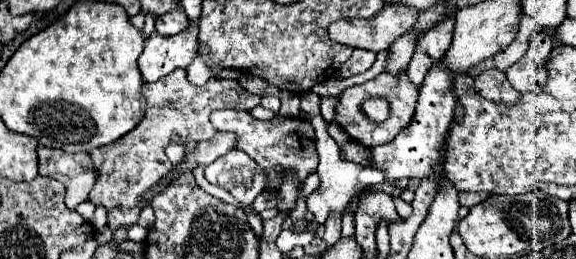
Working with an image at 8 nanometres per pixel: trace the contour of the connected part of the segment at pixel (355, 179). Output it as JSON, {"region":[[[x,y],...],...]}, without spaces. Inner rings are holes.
{"region":[[[306,92],[300,96],[302,104],[302,112],[306,112],[310,116],[310,124],[314,126],[314,134],[316,134],[316,142],[318,142],[318,158],[320,158],[320,164],[316,168],[318,176],[320,176],[320,188],[316,192],[312,192],[308,198],[306,198],[306,208],[310,208],[310,212],[316,214],[316,222],[318,224],[324,224],[326,222],[326,216],[336,210],[336,212],[342,212],[344,206],[348,204],[348,200],[352,200],[354,194],[358,194],[360,190],[366,190],[368,186],[376,186],[380,182],[384,182],[384,174],[376,168],[372,170],[362,170],[362,166],[354,166],[354,162],[346,162],[338,156],[338,148],[336,148],[336,142],[334,138],[328,134],[328,126],[326,126],[326,120],[322,118],[318,106],[320,106],[320,96],[314,94],[314,92]]]}

